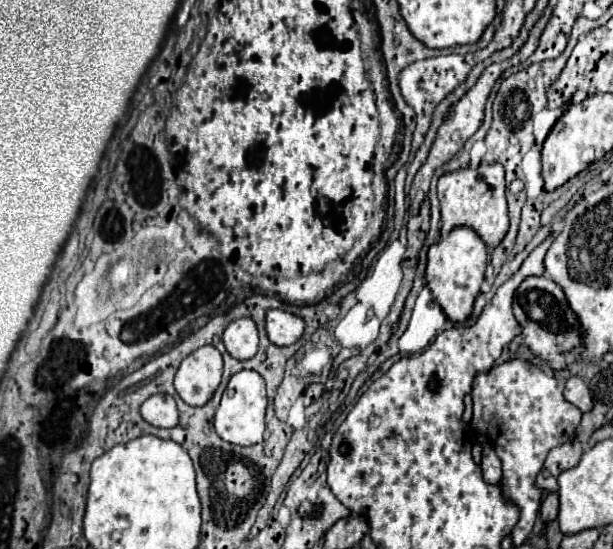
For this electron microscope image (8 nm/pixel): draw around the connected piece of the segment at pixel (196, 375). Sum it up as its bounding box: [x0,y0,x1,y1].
[174,345,222,407]

